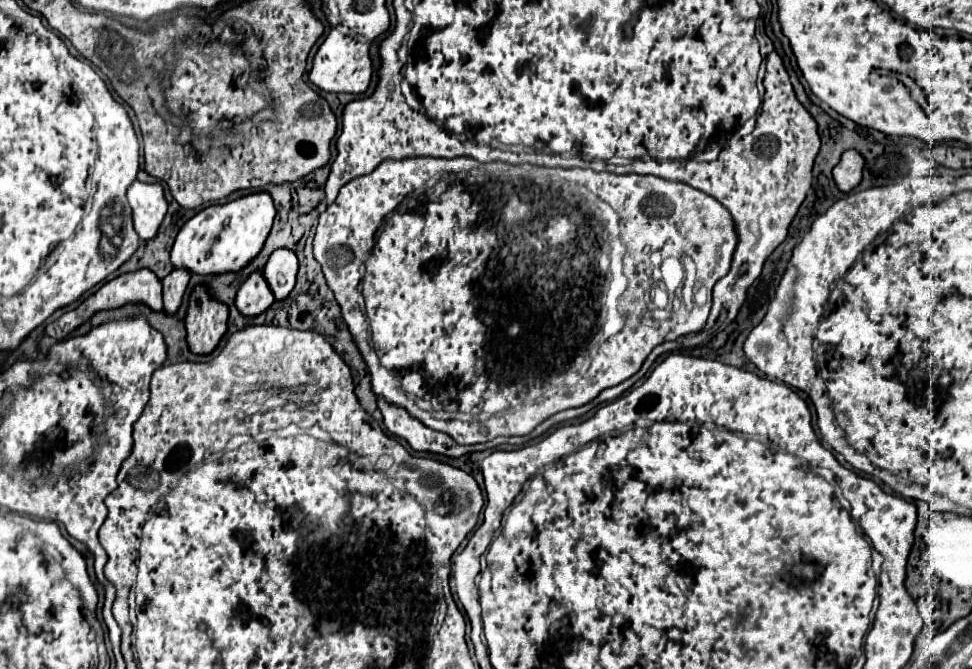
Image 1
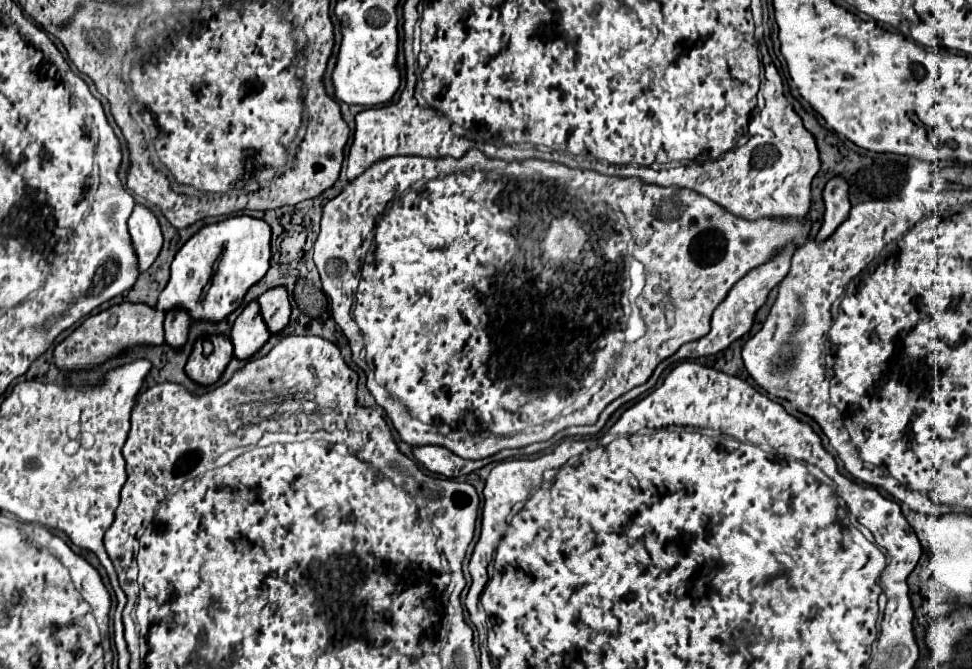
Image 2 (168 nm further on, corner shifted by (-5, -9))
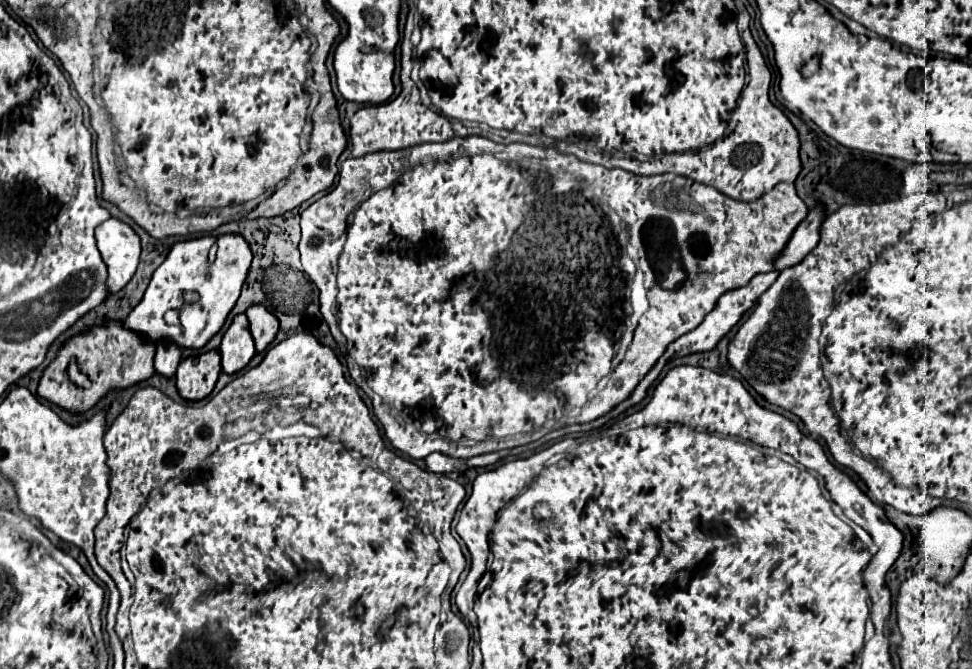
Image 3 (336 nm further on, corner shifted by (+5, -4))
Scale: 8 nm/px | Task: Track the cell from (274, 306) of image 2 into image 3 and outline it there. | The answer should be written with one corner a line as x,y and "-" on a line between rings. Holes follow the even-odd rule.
253,305
251,309
247,309
245,315
249,319
249,331
255,341
255,351
263,353
275,339
277,331
279,331
279,321
263,305

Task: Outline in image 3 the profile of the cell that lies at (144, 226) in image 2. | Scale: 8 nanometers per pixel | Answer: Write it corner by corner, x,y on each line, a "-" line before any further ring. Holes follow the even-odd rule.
107,219
99,225
95,239
101,259
107,265
107,291
113,295
131,281
139,265
141,241
129,225
117,219

